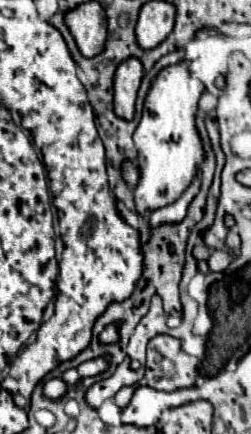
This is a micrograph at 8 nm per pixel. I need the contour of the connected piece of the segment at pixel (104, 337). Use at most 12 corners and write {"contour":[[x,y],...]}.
{"contour":[[118,322],[108,324],[100,332],[100,344],[114,344],[120,340]]}

